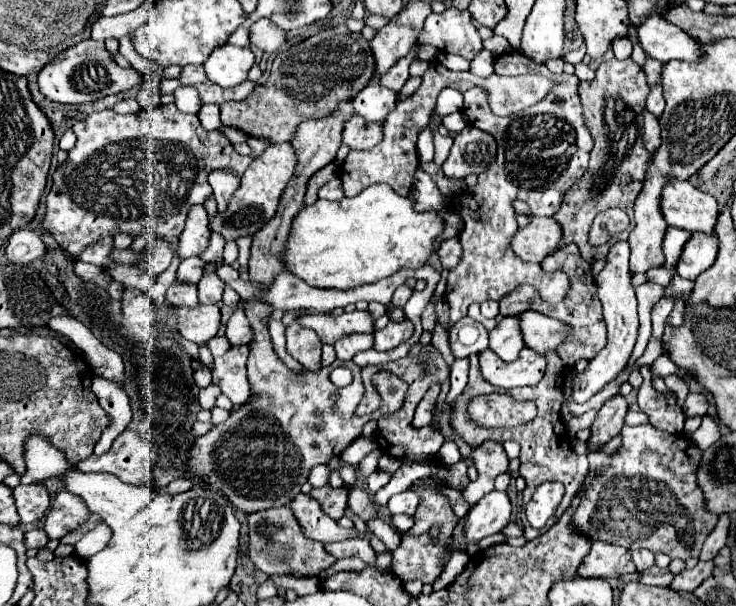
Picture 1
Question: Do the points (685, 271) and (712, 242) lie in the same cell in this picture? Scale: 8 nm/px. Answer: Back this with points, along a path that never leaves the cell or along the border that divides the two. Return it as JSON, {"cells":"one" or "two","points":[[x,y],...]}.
{"cells":"one","points":[[688,270]]}

